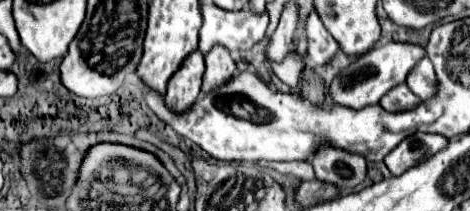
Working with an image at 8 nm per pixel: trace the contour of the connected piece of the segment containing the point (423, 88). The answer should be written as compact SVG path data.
M427 56L411 70L411 76L407 76L407 86L421 100L431 100L431 96L435 96L435 92L437 92L435 88L439 84L437 84L437 78L435 78L433 64L431 64L431 60Z

